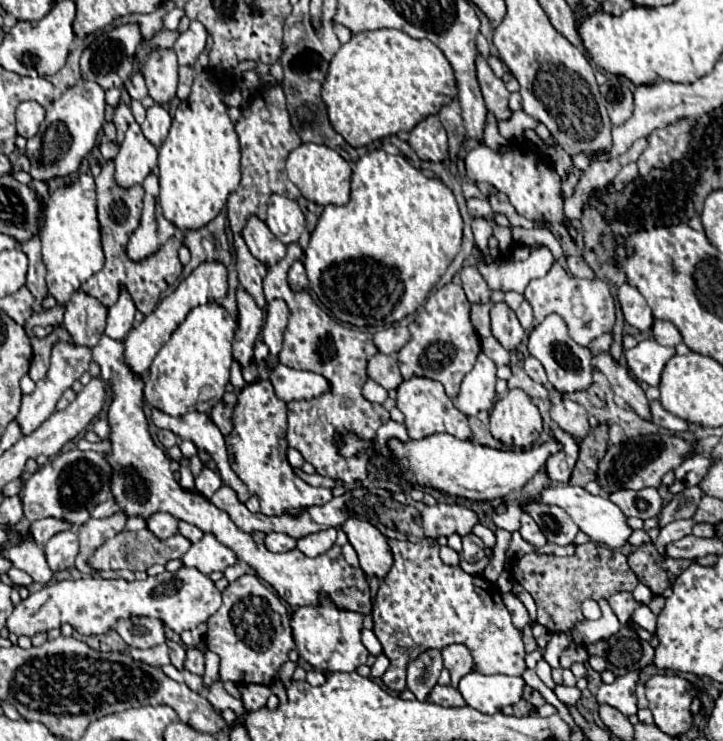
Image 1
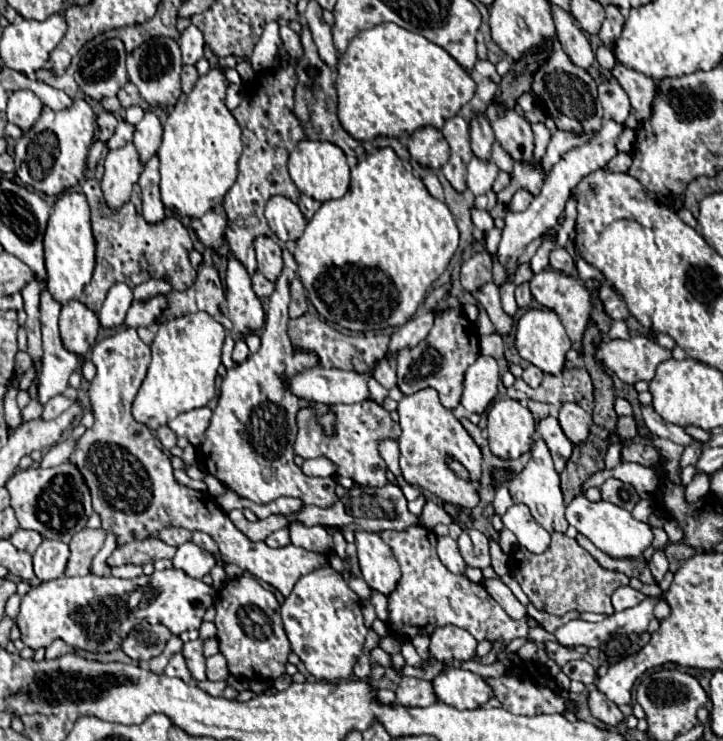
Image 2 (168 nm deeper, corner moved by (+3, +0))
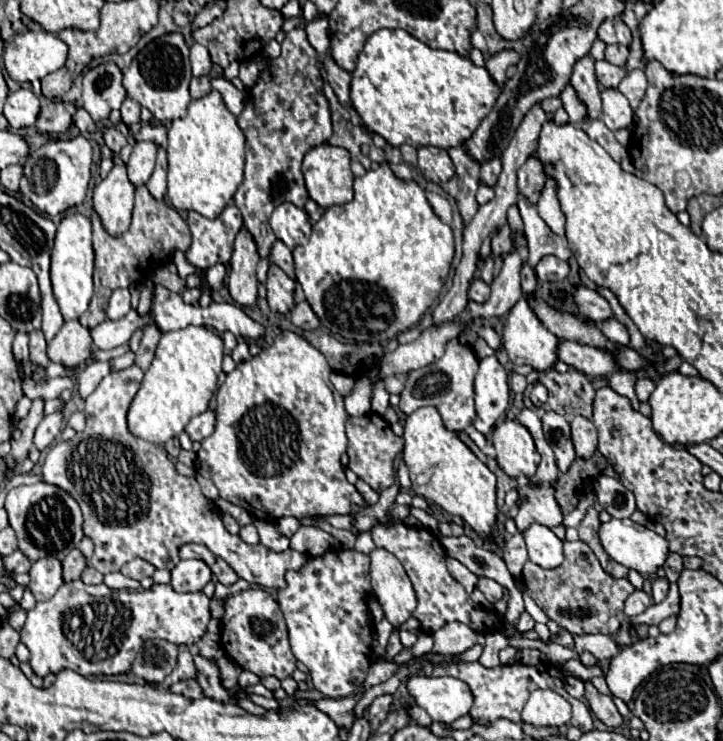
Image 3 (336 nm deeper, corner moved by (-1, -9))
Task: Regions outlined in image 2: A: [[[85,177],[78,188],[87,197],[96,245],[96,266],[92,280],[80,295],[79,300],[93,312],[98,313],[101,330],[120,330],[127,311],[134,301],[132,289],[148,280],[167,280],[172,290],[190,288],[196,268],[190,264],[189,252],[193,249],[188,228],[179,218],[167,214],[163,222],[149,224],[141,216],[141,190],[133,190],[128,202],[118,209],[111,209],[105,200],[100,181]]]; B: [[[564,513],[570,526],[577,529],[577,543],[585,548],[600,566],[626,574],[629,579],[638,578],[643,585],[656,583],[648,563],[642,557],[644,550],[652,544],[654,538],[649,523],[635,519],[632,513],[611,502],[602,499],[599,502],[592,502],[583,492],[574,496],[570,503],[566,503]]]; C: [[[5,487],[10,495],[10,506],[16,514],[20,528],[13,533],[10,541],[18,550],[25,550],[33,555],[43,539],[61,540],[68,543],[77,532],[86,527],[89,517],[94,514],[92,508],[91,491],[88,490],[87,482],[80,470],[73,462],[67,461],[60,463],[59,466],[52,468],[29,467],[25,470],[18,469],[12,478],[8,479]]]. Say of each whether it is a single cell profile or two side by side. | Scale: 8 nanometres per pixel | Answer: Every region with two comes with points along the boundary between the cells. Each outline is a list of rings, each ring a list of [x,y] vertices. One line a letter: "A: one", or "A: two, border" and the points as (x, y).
A: two, border (132, 288), (123, 282), (115, 283), (106, 292), (98, 313)
B: two, border (578, 534), (582, 533), (588, 537), (611, 557), (641, 557)
C: two, border (20, 528), (34, 529), (44, 538)

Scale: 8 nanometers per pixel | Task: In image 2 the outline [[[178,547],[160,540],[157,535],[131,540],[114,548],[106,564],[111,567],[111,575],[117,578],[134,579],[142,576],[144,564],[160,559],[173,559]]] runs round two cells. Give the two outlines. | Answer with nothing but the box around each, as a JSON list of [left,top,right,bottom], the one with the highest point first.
[[106,535,178,567],[111,564,144,579]]

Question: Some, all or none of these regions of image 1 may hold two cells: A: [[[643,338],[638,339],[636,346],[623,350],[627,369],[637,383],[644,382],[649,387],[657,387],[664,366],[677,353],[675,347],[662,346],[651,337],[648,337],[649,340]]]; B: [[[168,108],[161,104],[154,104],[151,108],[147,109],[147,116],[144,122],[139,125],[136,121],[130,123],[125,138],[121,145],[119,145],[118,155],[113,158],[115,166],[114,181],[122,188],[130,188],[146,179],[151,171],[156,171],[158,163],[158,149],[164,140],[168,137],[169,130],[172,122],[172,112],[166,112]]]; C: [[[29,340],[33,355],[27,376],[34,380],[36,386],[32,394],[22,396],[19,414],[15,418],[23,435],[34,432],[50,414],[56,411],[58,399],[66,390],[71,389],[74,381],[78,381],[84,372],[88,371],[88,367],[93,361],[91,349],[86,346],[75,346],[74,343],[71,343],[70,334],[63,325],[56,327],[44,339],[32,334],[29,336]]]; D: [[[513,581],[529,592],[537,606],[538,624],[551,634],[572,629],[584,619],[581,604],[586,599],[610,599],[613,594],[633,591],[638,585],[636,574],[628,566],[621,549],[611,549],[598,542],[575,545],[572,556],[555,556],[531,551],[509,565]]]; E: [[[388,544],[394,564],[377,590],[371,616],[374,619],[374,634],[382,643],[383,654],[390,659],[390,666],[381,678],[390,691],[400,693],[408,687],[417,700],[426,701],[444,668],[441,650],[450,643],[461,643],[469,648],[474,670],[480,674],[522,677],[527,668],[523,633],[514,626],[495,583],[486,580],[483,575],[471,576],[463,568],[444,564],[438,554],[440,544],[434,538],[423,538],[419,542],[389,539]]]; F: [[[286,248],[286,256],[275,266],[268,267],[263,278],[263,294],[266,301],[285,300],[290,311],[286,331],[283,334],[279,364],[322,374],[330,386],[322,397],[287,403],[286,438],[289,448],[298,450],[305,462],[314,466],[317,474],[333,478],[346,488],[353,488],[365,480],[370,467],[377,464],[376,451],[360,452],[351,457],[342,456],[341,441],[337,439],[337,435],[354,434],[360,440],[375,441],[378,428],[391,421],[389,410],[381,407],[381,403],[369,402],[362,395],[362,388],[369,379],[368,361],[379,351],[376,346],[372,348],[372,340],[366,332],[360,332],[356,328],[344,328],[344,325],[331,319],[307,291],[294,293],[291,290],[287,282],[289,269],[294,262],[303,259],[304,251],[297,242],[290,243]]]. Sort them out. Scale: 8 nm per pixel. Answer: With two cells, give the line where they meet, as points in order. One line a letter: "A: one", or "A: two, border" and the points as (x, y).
A: one
B: two, border (141, 125), (141, 133), (157, 149)
C: two, border (70, 343), (59, 338), (50, 347), (49, 364), (45, 374), (34, 382)
D: one
E: two, border (440, 651), (434, 647), (425, 649), (406, 667), (407, 686)
F: one

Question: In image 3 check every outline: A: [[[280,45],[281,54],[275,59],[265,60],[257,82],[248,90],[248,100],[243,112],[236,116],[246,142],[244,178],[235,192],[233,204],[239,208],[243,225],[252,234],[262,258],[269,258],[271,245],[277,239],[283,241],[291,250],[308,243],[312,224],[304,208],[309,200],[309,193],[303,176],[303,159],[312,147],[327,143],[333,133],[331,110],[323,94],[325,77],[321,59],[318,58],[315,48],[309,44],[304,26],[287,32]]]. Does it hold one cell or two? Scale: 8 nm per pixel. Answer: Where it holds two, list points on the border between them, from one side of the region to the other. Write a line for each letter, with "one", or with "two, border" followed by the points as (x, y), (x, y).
A: two, border (303, 208), (293, 202), (284, 201), (272, 211), (269, 223), (273, 234), (277, 238)

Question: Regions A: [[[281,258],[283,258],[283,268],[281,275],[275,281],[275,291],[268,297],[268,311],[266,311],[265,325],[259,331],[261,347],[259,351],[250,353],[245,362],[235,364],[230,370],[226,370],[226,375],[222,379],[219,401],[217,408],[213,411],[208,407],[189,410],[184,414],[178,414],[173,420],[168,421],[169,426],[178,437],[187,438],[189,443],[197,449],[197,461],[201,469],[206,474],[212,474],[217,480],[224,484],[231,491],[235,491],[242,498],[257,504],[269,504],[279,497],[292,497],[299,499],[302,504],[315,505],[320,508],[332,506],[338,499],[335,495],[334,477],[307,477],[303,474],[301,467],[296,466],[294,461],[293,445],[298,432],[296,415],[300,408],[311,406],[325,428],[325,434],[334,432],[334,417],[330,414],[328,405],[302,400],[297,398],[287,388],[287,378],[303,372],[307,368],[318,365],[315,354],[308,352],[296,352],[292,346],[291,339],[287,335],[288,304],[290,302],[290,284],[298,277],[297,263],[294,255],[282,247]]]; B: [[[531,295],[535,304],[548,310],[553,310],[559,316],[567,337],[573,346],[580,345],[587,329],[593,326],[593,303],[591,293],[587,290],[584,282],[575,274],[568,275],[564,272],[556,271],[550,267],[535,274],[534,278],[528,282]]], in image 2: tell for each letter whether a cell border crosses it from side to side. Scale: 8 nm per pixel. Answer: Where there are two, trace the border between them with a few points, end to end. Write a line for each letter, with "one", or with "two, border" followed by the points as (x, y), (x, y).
A: two, border (212, 411), (203, 440), (199, 444), (198, 449)
B: one

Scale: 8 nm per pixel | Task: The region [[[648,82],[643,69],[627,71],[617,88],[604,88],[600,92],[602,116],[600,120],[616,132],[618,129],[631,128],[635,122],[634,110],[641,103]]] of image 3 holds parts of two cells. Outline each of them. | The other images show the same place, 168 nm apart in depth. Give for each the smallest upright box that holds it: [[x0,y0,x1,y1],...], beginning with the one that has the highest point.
[[616,69,648,110],[600,88,635,132]]

